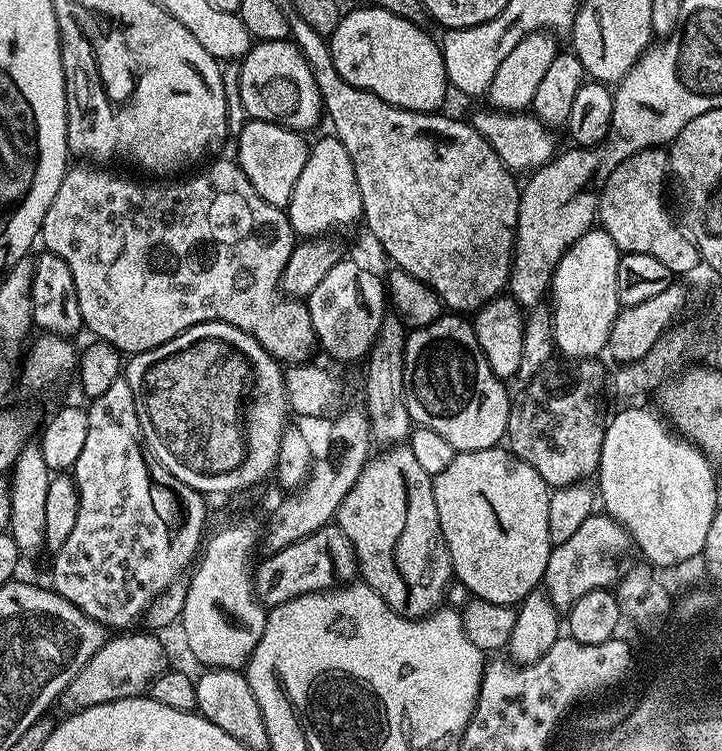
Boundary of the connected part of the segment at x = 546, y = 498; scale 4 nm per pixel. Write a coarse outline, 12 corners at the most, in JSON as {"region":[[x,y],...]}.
{"region":[[504,446],[433,479],[455,579],[516,606],[541,587],[550,489]]}

